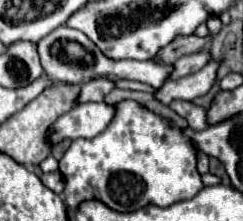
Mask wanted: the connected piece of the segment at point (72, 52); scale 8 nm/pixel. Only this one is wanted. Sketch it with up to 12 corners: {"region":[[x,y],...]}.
{"region":[[58,26],[38,42],[54,82],[138,80],[160,88],[172,66],[104,58],[80,30]]}

